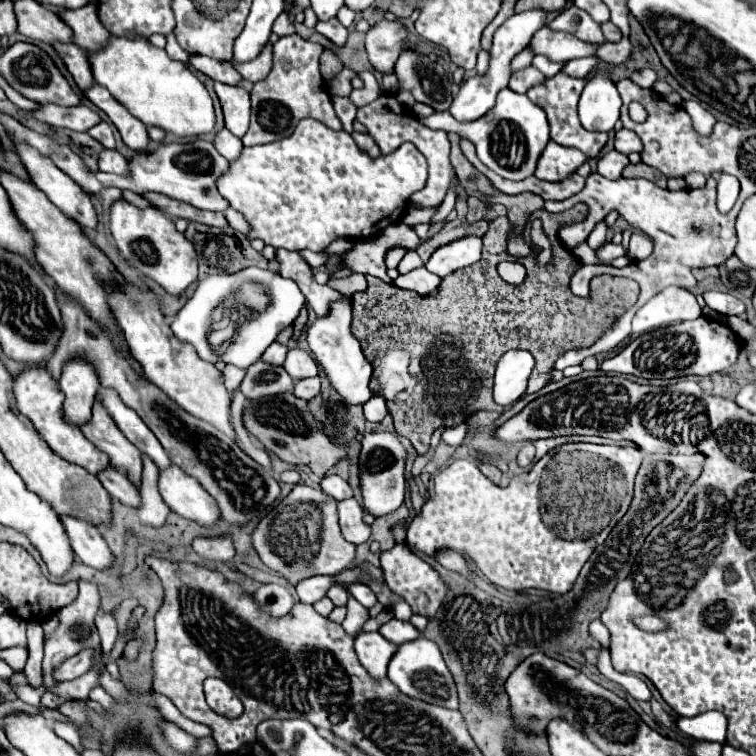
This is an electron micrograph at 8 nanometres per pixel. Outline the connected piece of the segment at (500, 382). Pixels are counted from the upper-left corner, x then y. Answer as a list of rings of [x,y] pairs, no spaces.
[[[509,350],[495,367],[493,399],[501,407],[511,407],[526,393],[527,380],[535,361],[531,353],[524,350]]]

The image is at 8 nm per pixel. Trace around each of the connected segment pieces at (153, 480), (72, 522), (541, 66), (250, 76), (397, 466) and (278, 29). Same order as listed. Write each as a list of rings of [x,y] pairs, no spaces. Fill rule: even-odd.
[[[143,455],[143,477],[141,477],[141,487],[139,487],[143,505],[139,509],[139,517],[141,517],[141,523],[153,525],[153,527],[163,525],[171,511],[163,503],[163,497],[157,491],[157,477],[159,477],[159,469],[155,467],[153,459]]]
[[[59,515],[59,519],[71,539],[71,549],[85,565],[91,565],[95,569],[107,569],[113,563],[113,555],[107,543],[91,523],[75,519],[71,515]]]
[[[535,55],[533,59],[533,67],[537,67],[545,77],[553,77],[555,73],[559,73],[563,69],[565,63],[555,63],[551,59],[547,59],[545,55]]]
[[[269,43],[257,59],[253,59],[251,63],[243,63],[243,65],[233,63],[233,67],[239,71],[239,75],[243,79],[247,79],[251,83],[257,83],[257,81],[265,79],[269,75],[269,71],[271,71],[271,49],[273,49],[273,45]]]
[[[365,433],[361,445],[363,449],[359,455],[359,471],[361,471],[363,503],[371,515],[381,517],[395,511],[403,503],[407,449],[393,433]]]
[[[281,13],[281,15],[277,17],[277,21],[275,21],[275,25],[273,25],[273,33],[281,35],[281,37],[295,33],[295,27],[293,27],[293,23],[289,21],[289,15],[287,15],[287,13]]]

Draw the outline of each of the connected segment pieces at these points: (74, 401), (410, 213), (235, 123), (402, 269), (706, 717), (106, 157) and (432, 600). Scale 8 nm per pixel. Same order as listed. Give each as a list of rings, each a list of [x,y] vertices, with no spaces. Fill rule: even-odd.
[[[73,357],[61,369],[59,387],[65,393],[65,419],[81,427],[91,419],[93,397],[101,387],[95,367],[83,357]]]
[[[409,207],[409,209],[405,211],[405,215],[403,215],[403,221],[405,221],[407,225],[429,223],[429,219],[431,219],[431,215],[433,215],[435,211],[437,211],[437,209],[425,209],[425,211],[421,211],[421,209],[413,209],[413,207]]]
[[[215,83],[215,93],[221,101],[225,127],[235,137],[243,137],[249,129],[249,115],[251,115],[249,93],[243,87],[231,87],[223,83]]]
[[[407,251],[407,253],[405,253],[405,257],[401,259],[401,263],[399,263],[397,271],[399,271],[399,273],[409,273],[409,271],[413,271],[413,269],[421,267],[421,265],[423,265],[423,263],[421,263],[421,259],[419,259],[417,251]]]
[[[717,711],[701,713],[697,717],[679,717],[677,725],[683,733],[687,733],[693,739],[725,743],[727,719],[721,717],[721,713],[717,713]]]
[[[105,149],[105,151],[99,155],[99,171],[117,173],[117,175],[127,175],[127,165],[129,165],[129,161],[127,161],[119,151],[109,151],[109,149]]]
[[[399,543],[393,549],[385,551],[381,555],[381,567],[383,567],[385,581],[387,581],[389,589],[393,593],[397,593],[399,597],[403,597],[411,605],[413,613],[419,613],[419,615],[425,615],[425,617],[433,617],[437,613],[437,605],[443,601],[443,597],[447,593],[447,587],[441,581],[439,573],[431,565],[427,565],[423,559],[413,555],[407,549],[405,543]]]

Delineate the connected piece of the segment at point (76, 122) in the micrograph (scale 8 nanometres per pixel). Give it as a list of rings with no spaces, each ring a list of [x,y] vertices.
[[[41,105],[41,109],[33,111],[33,117],[37,117],[43,123],[49,123],[53,127],[65,127],[71,131],[89,131],[97,123],[101,123],[101,117],[91,111],[85,105],[77,107],[59,107],[59,105]]]

